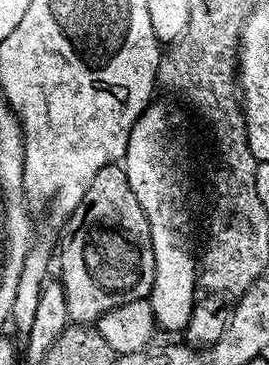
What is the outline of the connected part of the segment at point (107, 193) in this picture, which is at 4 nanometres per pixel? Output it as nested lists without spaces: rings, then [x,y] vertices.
[[[110,164],[97,170],[97,178],[93,178],[93,182],[89,182],[89,190],[85,190],[85,198],[81,198],[81,202],[75,207],[73,214],[67,217],[61,231],[63,231],[63,241],[59,244],[59,252],[57,248],[57,268],[59,264],[57,276],[65,290],[65,302],[69,302],[69,314],[74,323],[94,325],[109,310],[113,310],[125,302],[137,302],[150,297],[155,277],[155,263],[153,262],[153,242],[149,234],[149,222],[141,210],[141,202],[137,202],[137,194],[133,194],[133,190],[129,186],[129,178],[125,174],[125,170],[119,164]]]

